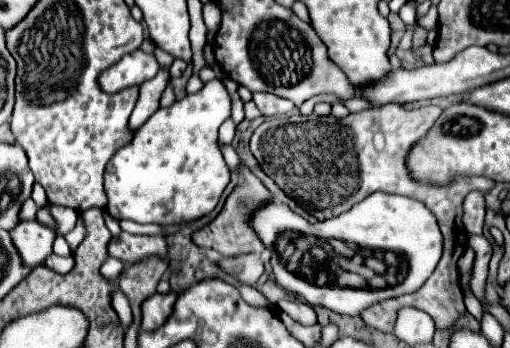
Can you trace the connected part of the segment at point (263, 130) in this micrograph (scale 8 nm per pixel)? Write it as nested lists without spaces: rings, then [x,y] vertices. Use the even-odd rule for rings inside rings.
[[[384,104],[376,108],[366,108],[346,118],[336,116],[302,116],[302,114],[282,114],[272,120],[260,124],[250,140],[250,150],[260,162],[262,170],[300,206],[304,206],[318,220],[340,216],[348,212],[354,204],[380,190],[386,194],[402,194],[408,198],[420,200],[438,220],[438,226],[444,234],[444,254],[438,262],[434,274],[424,282],[424,286],[412,294],[404,294],[400,298],[378,302],[366,308],[360,316],[364,322],[376,330],[392,332],[398,310],[404,306],[418,308],[432,316],[436,330],[448,330],[454,322],[466,312],[462,302],[460,274],[458,274],[458,258],[460,256],[460,240],[458,230],[462,230],[462,204],[466,194],[472,190],[488,192],[494,188],[494,182],[482,176],[458,178],[456,184],[444,188],[420,186],[416,184],[408,168],[404,164],[406,154],[414,142],[418,142],[434,120],[440,116],[438,106],[422,106],[422,108],[404,108],[400,104]]]

